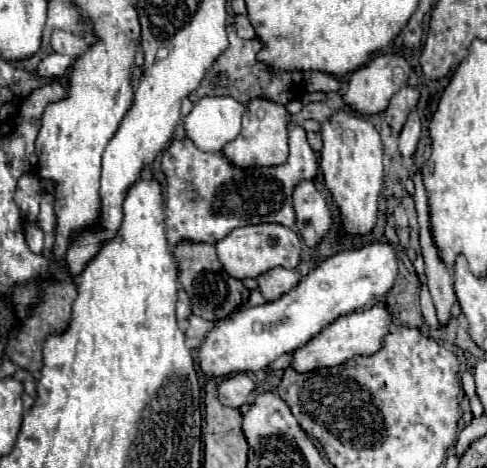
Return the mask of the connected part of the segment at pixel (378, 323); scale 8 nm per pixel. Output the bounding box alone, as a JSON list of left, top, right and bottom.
[291,302,393,372]

